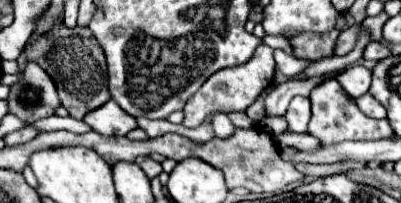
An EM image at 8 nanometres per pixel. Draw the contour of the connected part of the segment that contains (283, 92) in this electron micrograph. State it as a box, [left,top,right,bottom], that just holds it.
[265,77,323,117]

